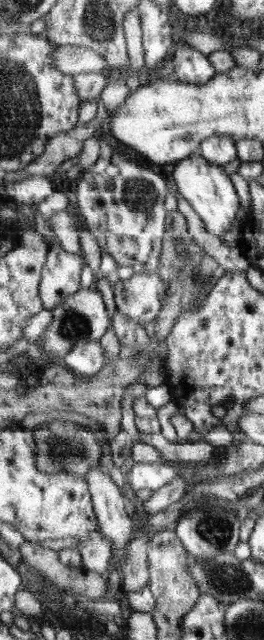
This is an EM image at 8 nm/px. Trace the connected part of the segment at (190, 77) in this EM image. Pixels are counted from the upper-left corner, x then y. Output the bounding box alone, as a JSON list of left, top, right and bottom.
[171,45,217,84]

